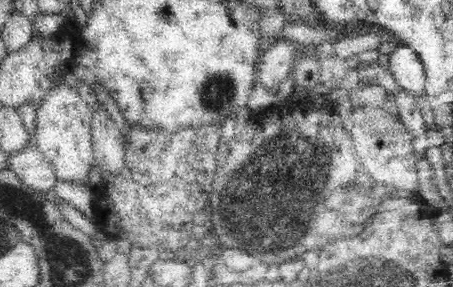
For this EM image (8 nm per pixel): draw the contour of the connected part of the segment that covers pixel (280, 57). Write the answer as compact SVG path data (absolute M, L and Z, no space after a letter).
M278 40L270 45L260 57L256 80L272 94L286 81L294 62L294 41Z

